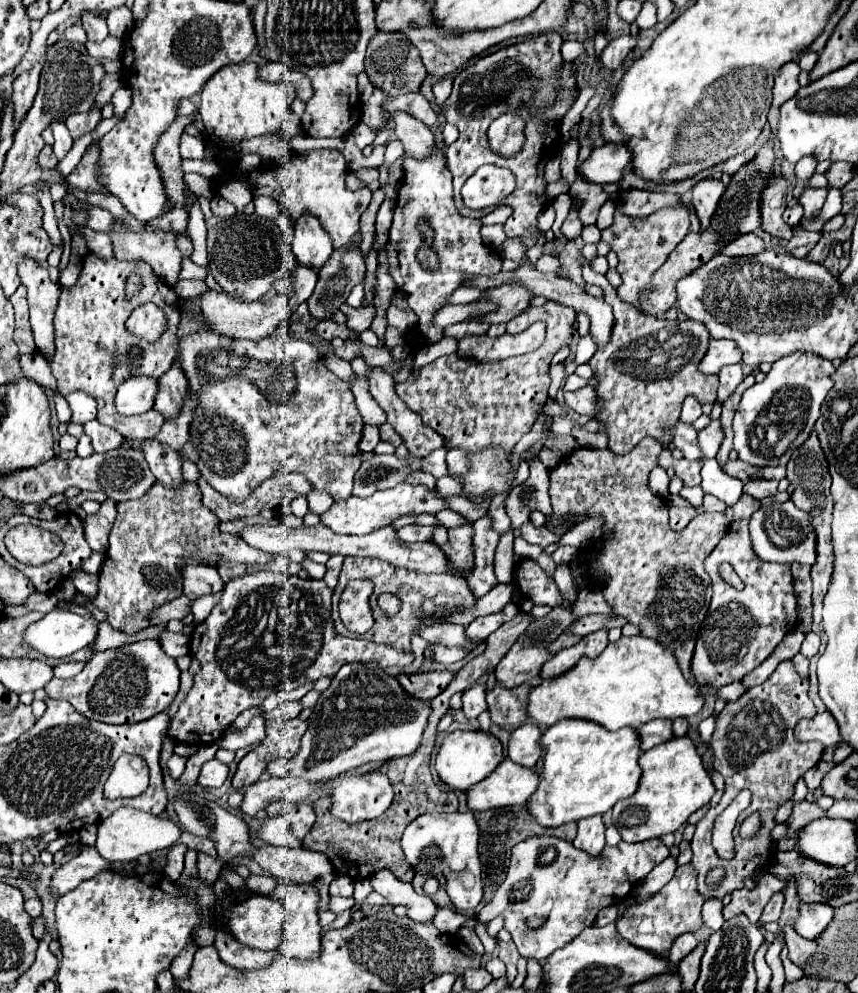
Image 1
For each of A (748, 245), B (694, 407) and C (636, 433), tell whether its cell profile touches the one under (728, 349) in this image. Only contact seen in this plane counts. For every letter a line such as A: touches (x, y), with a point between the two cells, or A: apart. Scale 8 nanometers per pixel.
A: apart
B: apart
C: touches (702, 358)

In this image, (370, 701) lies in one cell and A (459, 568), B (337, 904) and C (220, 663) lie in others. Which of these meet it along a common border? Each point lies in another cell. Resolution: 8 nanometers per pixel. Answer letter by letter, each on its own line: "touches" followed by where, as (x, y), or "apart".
A: apart
B: apart
C: touches (359, 662)

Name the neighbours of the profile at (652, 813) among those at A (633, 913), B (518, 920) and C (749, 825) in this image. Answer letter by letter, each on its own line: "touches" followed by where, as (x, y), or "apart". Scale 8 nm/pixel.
A: apart
B: touches (640, 840)
C: apart

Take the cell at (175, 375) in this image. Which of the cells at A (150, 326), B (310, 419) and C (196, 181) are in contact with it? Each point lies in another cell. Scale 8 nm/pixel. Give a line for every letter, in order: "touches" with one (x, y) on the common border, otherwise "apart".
A: apart
B: touches (183, 372)
C: apart

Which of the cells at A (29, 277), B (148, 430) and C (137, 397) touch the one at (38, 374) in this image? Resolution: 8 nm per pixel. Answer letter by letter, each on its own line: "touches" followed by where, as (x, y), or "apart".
A: touches (43, 357)
B: touches (53, 376)
C: apart

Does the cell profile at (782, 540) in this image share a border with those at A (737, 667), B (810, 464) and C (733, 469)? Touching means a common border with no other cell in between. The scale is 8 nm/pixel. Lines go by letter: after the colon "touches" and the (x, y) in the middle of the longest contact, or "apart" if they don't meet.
A: touches (755, 552)
B: touches (811, 526)
C: apart

